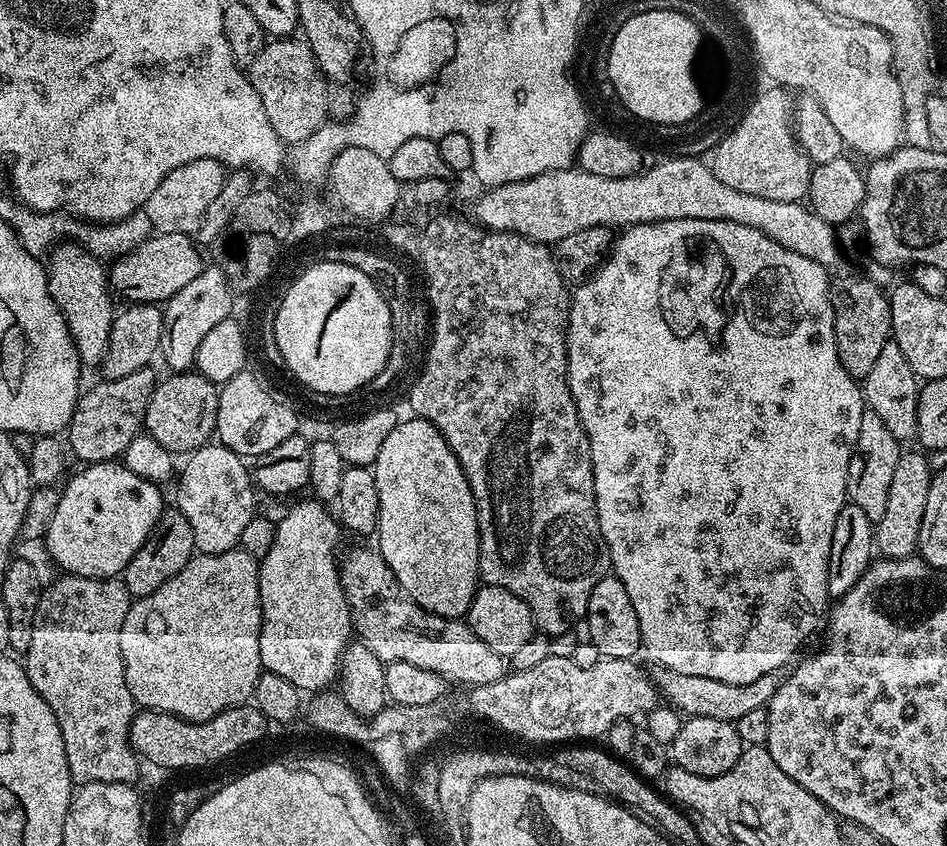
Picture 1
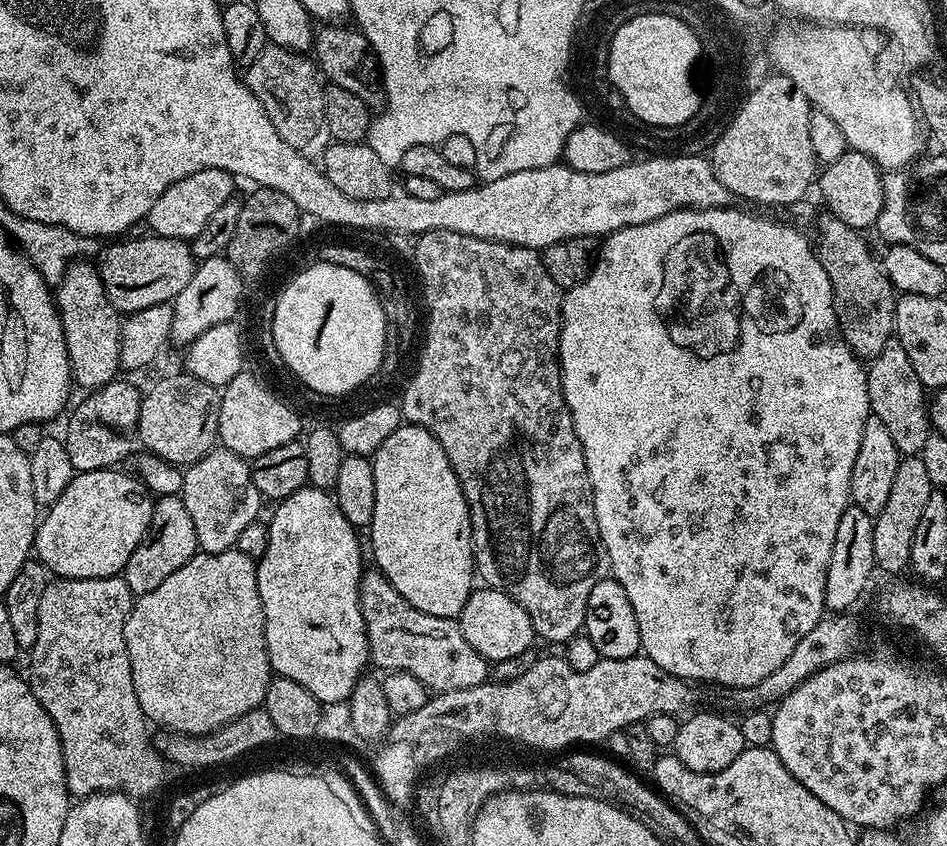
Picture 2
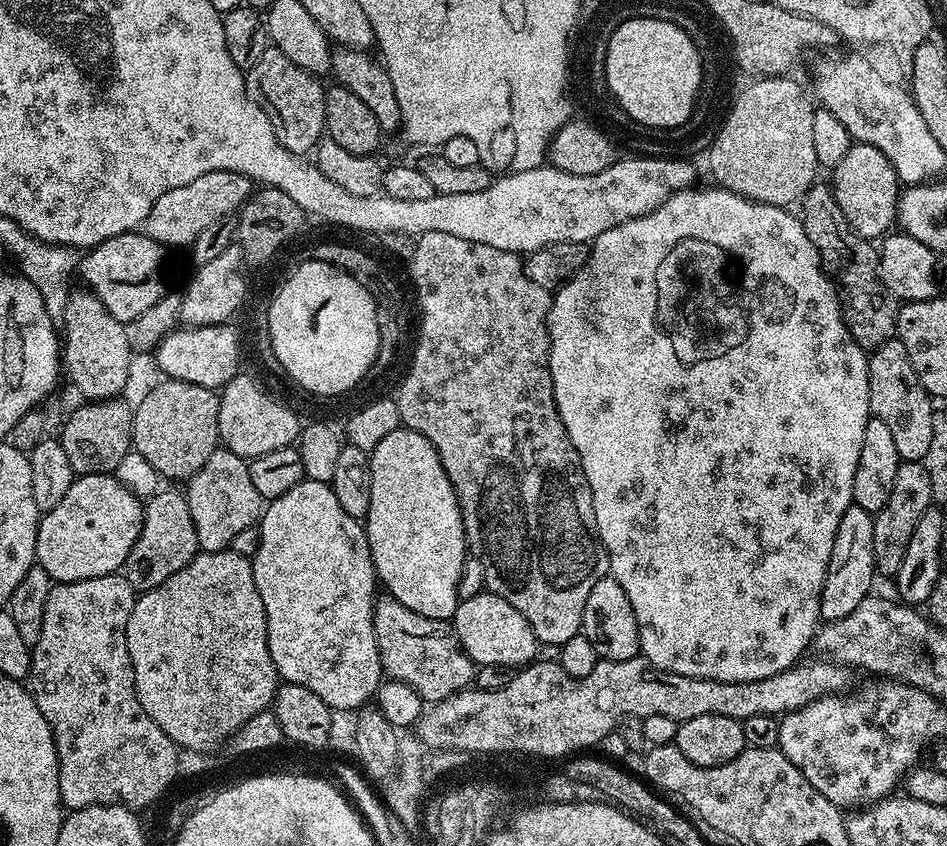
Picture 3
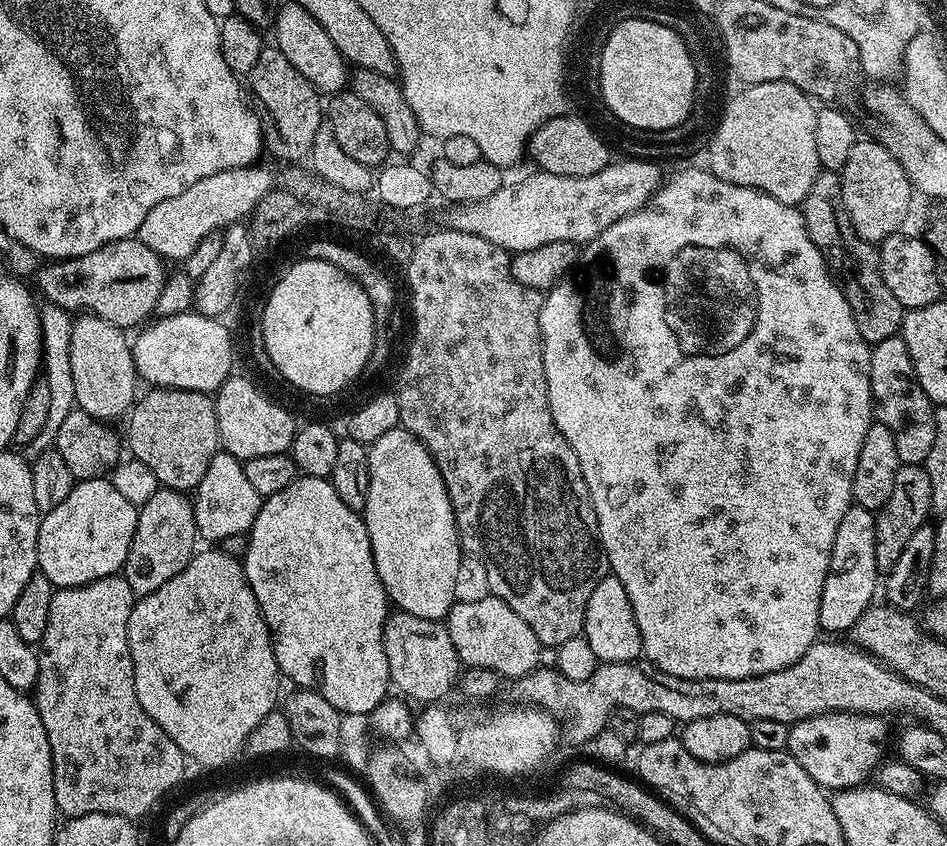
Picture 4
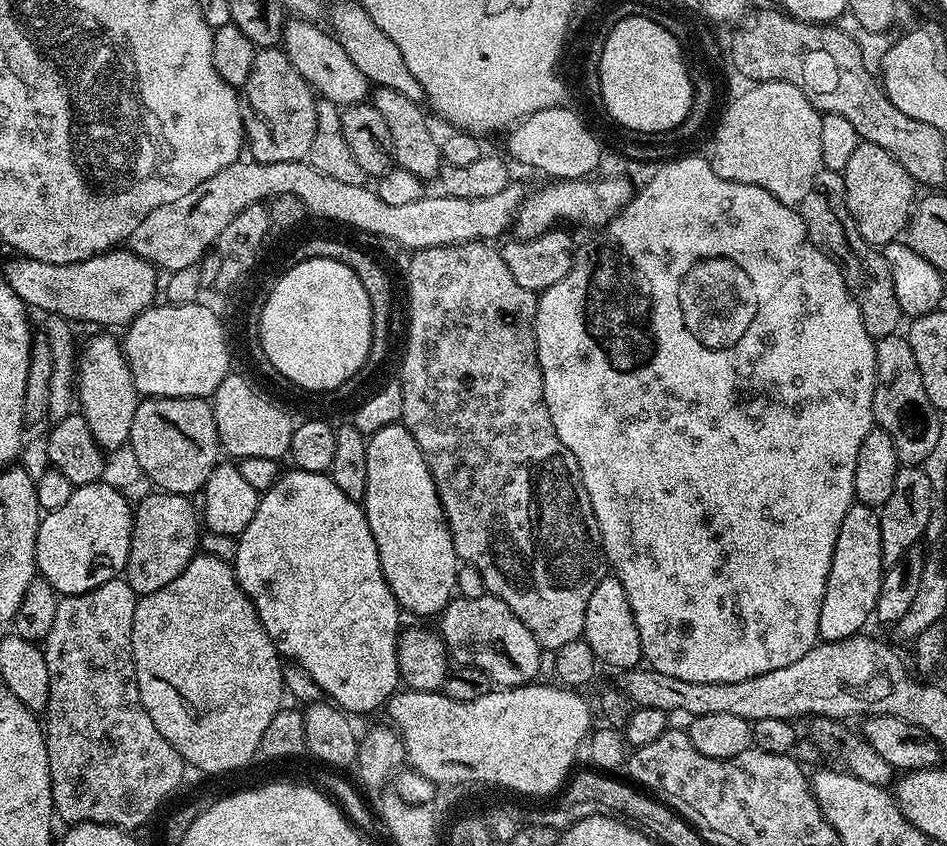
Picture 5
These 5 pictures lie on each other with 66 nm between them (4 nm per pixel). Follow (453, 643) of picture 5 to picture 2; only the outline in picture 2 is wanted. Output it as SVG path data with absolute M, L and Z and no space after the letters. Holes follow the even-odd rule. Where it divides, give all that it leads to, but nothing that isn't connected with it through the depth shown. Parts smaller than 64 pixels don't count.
M477 587L460 611L458 623L466 642L470 642L470 646L490 662L514 658L514 654L527 652L533 647L532 640L537 639L530 614L526 614L526 610L522 610L510 594L497 588Z

